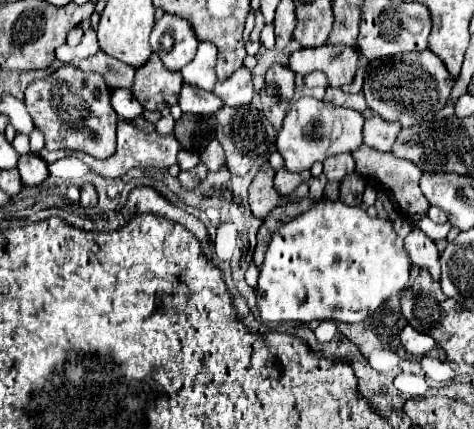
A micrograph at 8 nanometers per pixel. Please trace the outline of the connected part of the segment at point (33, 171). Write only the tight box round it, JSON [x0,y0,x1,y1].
[18,154,48,186]

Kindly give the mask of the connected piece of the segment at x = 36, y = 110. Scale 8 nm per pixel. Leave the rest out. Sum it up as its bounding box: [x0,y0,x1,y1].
[26,64,118,158]

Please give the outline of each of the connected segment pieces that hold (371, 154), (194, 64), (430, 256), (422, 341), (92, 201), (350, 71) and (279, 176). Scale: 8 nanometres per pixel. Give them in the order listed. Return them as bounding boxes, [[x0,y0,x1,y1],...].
[[352,144,430,216],[180,42,218,90],[406,228,440,280],[400,326,436,356],[80,182,98,208],[290,44,360,86],[274,170,304,196]]

